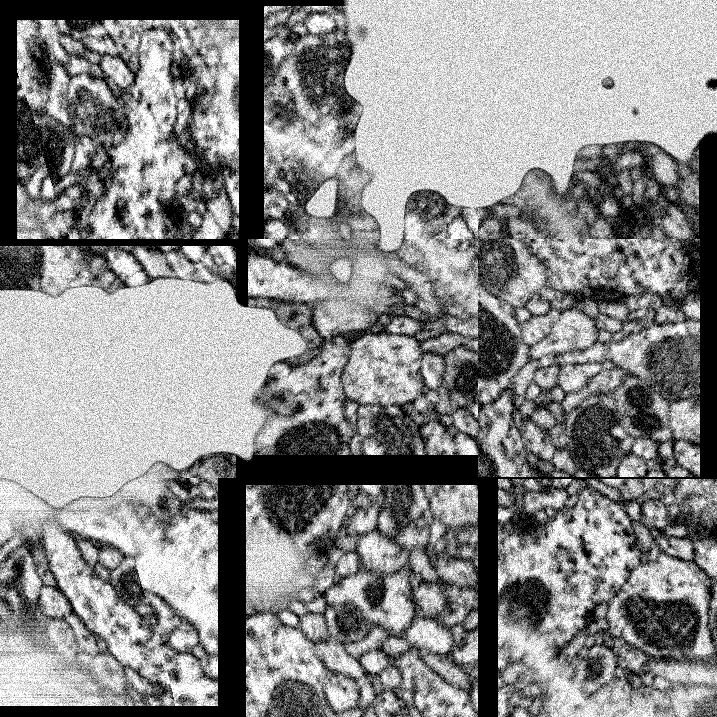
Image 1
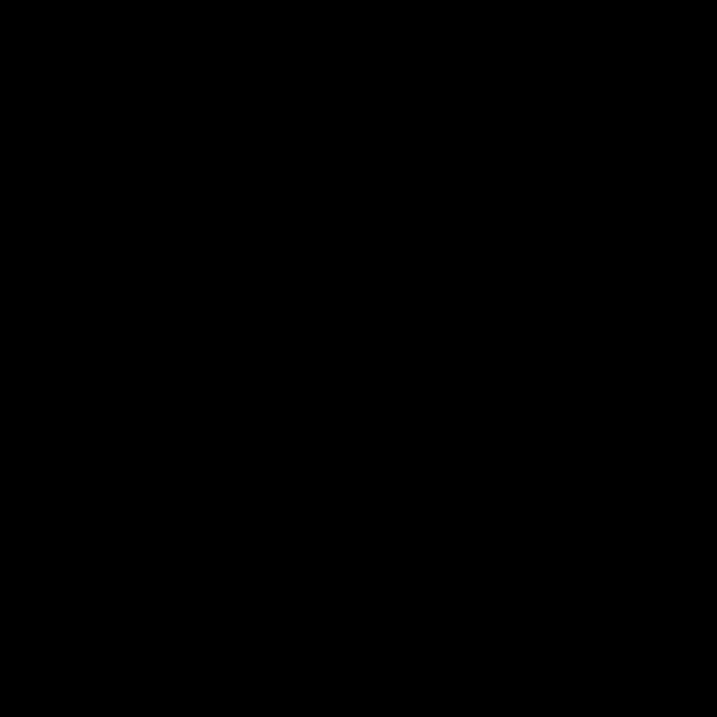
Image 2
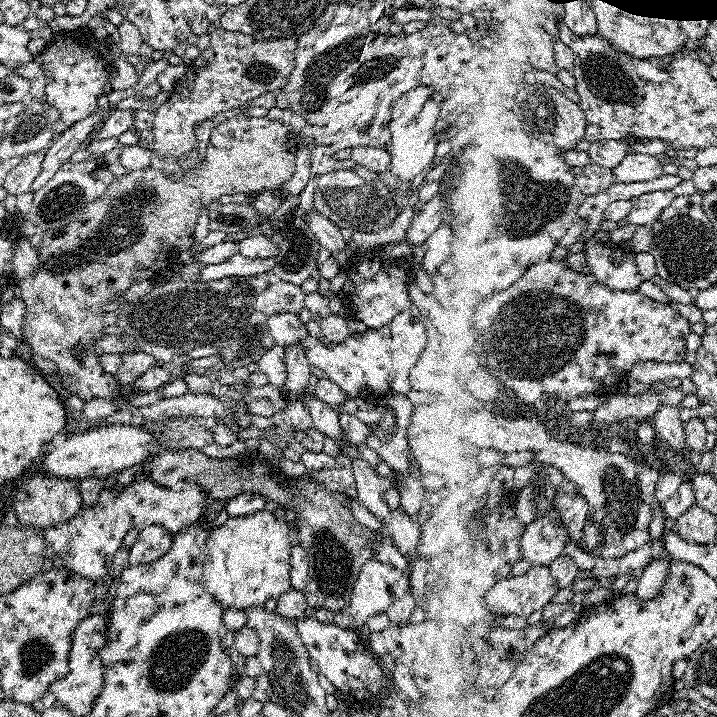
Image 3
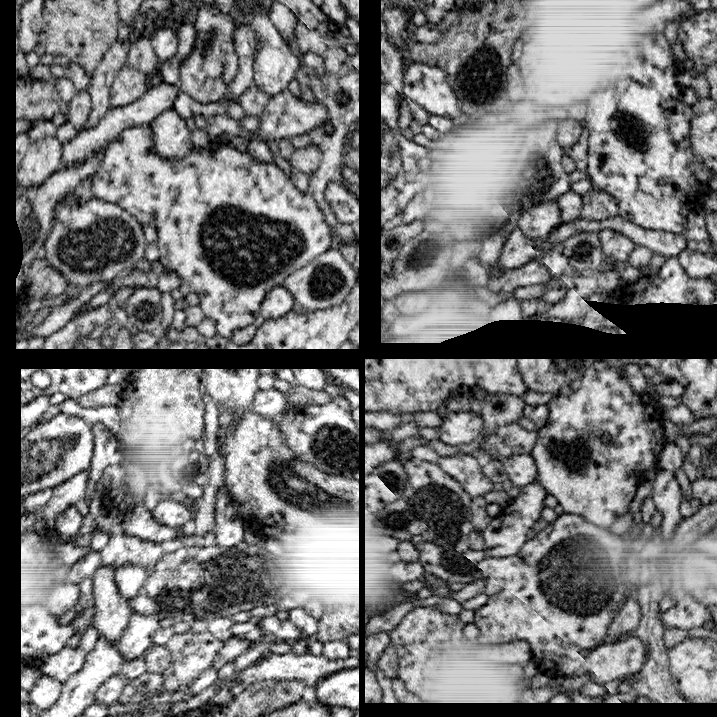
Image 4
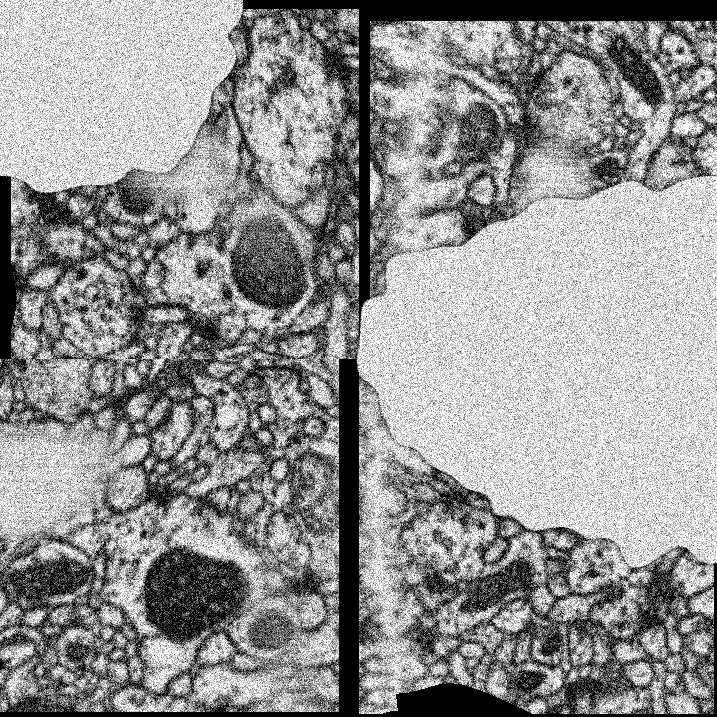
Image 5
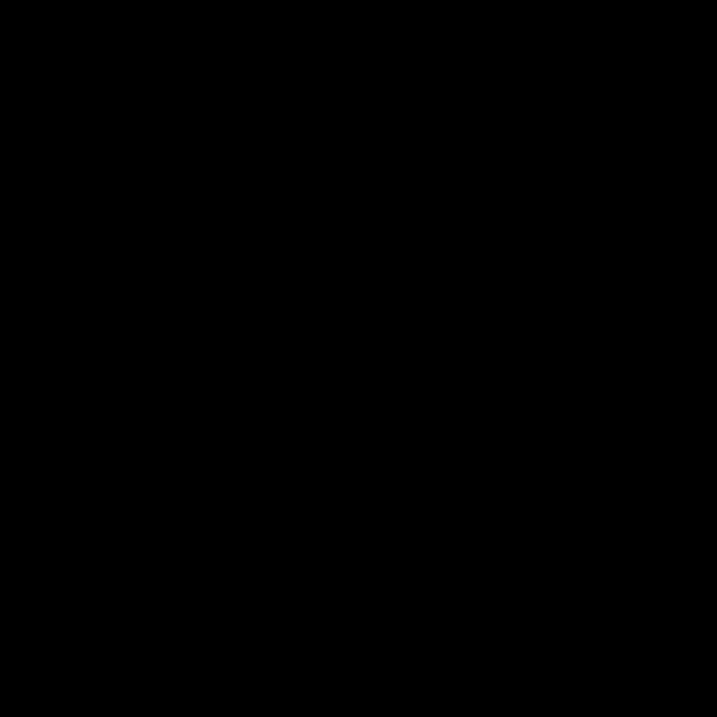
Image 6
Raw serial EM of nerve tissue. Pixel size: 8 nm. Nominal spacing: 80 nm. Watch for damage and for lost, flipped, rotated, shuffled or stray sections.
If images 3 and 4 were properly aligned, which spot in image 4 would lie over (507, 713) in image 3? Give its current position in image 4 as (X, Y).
(316, 230)

